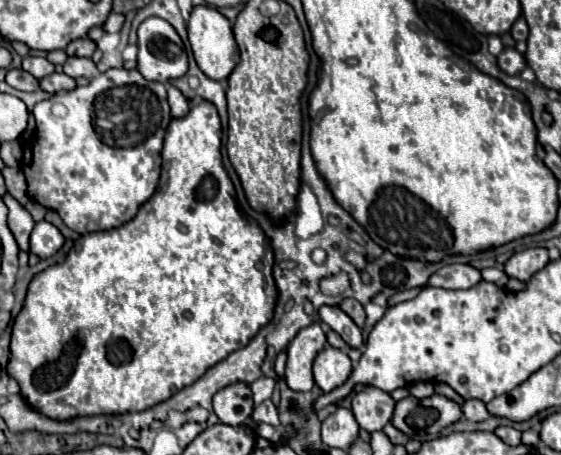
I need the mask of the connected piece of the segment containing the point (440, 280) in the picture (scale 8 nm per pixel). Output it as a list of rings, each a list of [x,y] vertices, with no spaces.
[[[448,264],[448,266],[442,266],[440,270],[436,270],[424,287],[466,290],[466,288],[478,284],[480,280],[482,280],[480,270],[472,268],[470,264]]]

